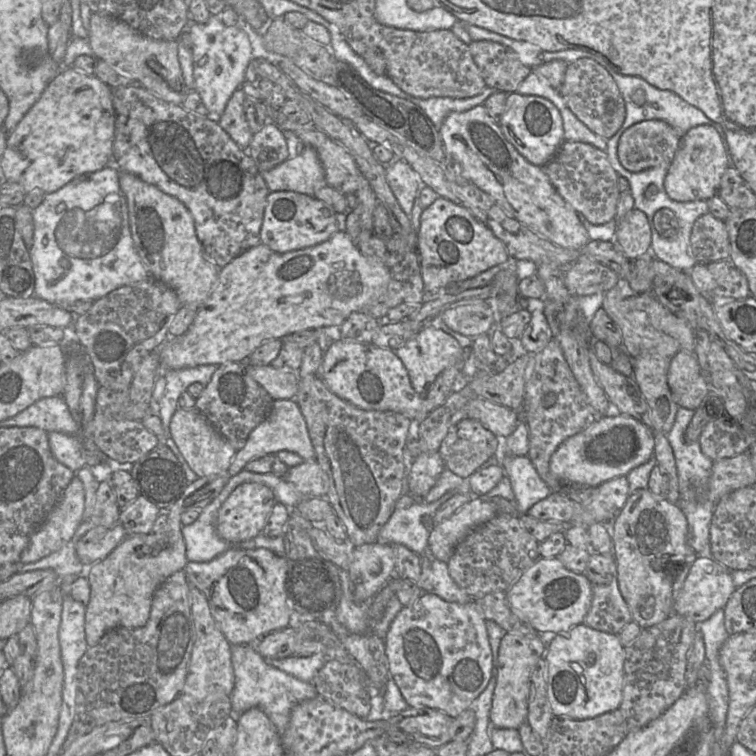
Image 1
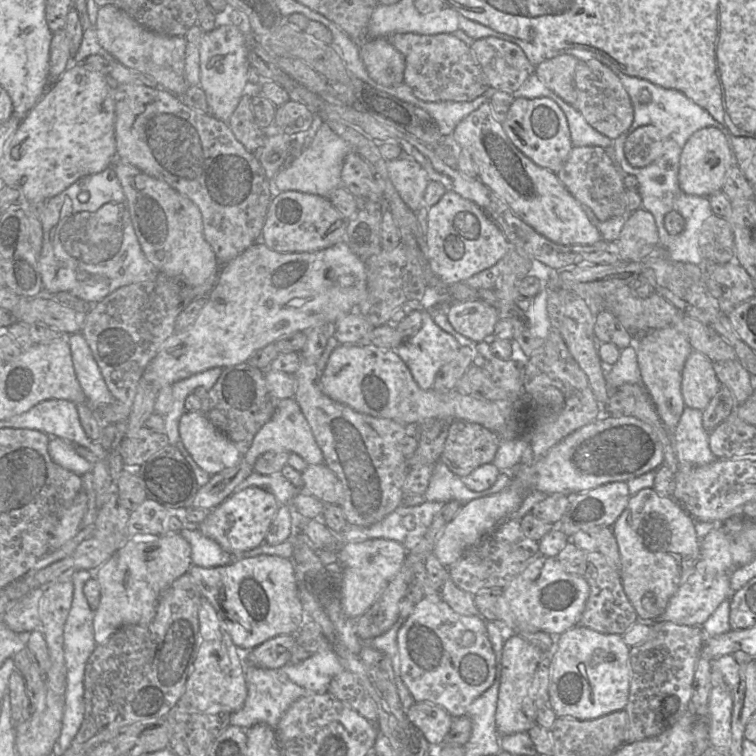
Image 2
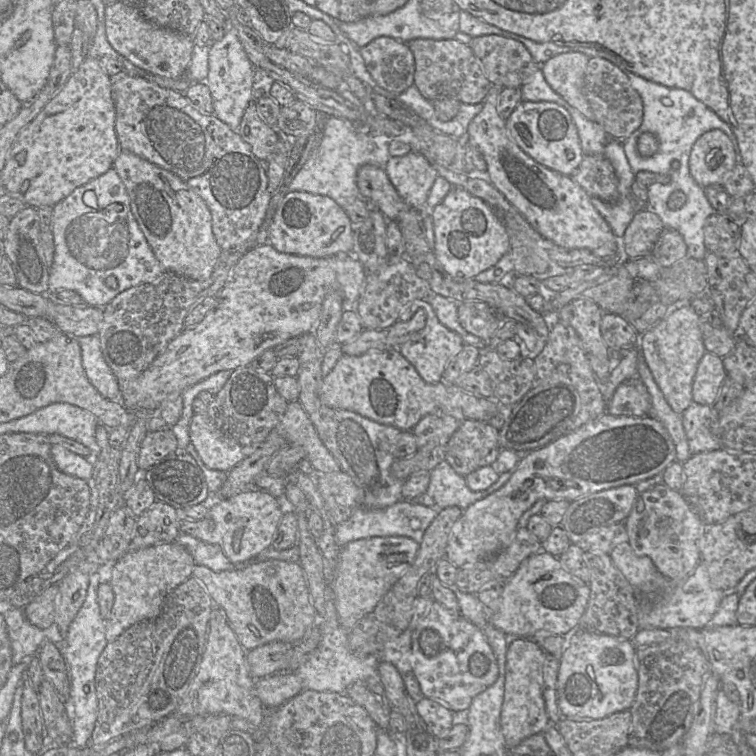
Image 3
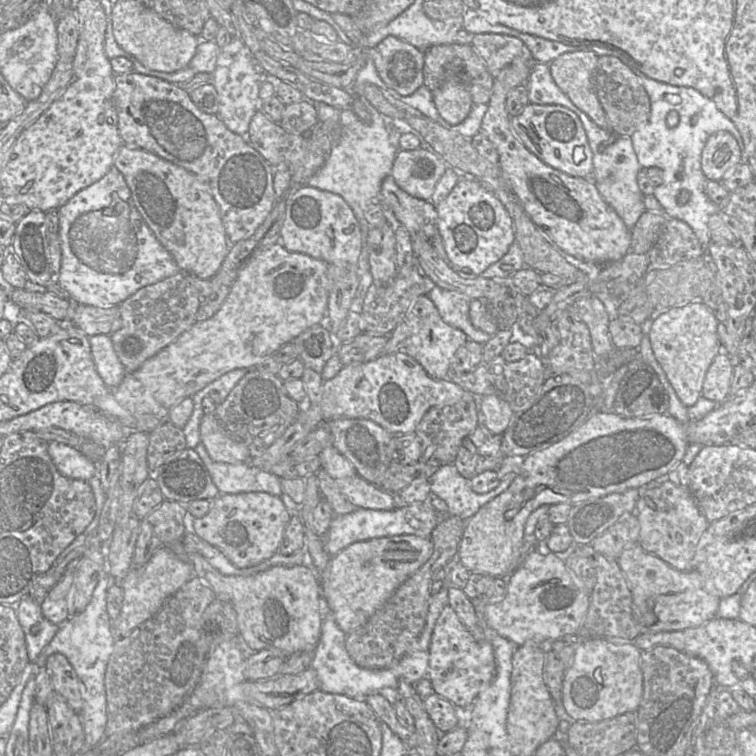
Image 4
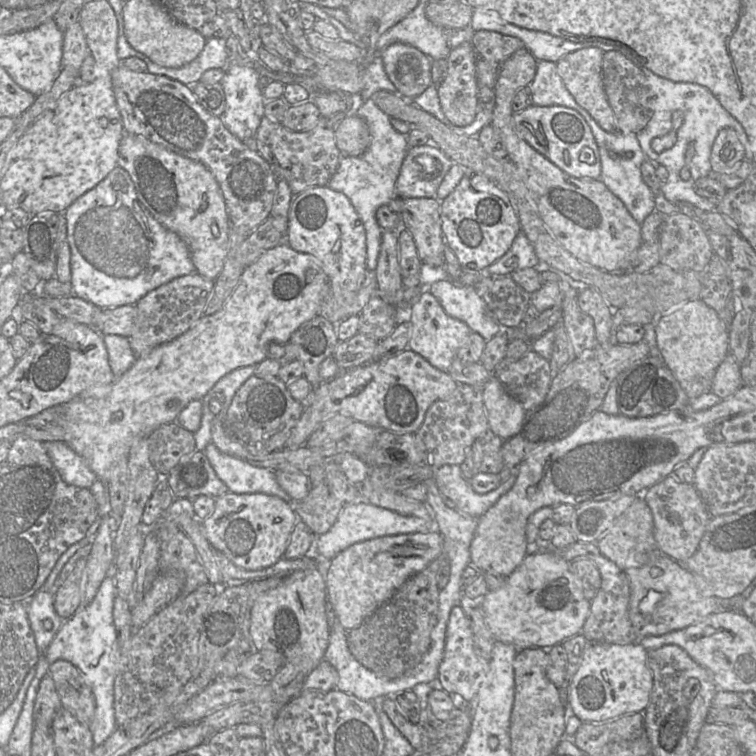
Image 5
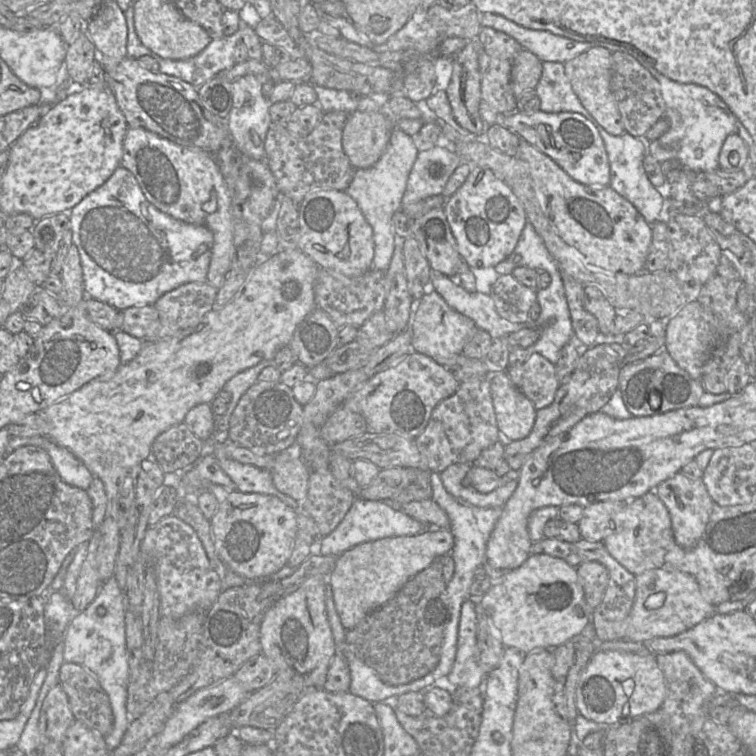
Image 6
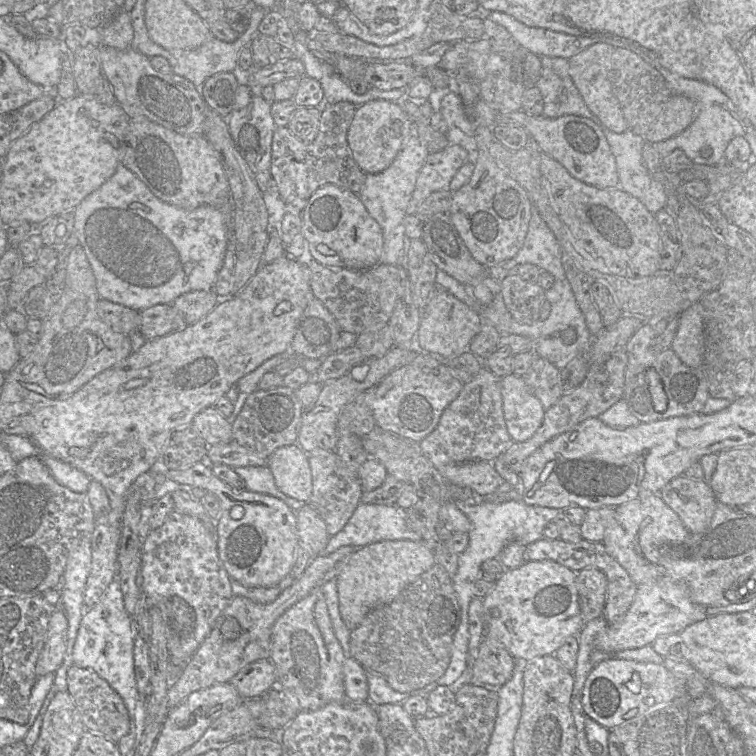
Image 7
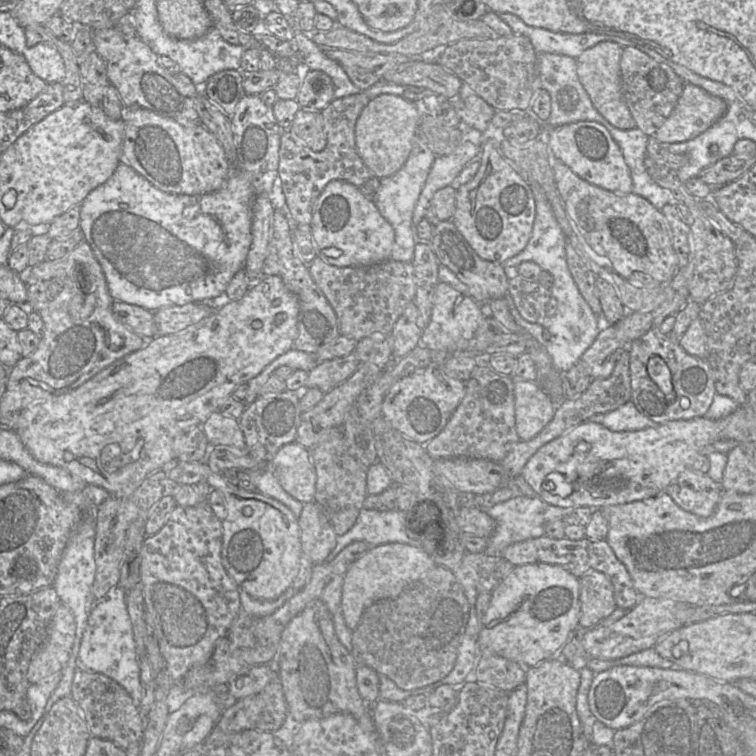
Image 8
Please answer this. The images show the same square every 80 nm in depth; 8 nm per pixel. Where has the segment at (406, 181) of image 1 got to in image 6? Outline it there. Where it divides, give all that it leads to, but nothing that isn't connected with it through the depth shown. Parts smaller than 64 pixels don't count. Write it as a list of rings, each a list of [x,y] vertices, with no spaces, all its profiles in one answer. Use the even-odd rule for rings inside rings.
[[[433,146],[419,151],[408,176],[402,206],[439,195],[461,158],[445,147]]]

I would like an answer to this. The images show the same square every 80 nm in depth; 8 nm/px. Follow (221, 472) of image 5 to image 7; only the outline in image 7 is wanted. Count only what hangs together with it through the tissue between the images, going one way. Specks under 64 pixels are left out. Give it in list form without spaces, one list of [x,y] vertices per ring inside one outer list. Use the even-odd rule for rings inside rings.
[[[268,466],[232,467],[244,480],[245,489],[252,492],[274,496],[282,500],[294,512],[299,511],[305,502],[296,500],[282,493],[276,486]]]

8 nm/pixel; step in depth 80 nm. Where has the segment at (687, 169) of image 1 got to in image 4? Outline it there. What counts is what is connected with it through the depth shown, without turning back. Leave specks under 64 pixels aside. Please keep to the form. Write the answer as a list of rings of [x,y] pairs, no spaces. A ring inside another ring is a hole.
[[[728,131],[709,136],[701,154],[701,169],[707,180],[721,181],[743,160],[736,139]]]

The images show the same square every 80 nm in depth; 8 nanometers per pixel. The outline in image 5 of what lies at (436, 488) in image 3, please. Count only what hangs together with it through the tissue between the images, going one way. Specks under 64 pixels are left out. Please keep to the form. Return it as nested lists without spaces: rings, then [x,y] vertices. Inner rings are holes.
[[[460,465],[439,467],[435,471],[434,480],[440,493],[452,501],[456,509],[471,516],[480,517],[512,488],[516,476],[512,474],[497,488],[484,494],[474,491],[470,482],[463,476]]]

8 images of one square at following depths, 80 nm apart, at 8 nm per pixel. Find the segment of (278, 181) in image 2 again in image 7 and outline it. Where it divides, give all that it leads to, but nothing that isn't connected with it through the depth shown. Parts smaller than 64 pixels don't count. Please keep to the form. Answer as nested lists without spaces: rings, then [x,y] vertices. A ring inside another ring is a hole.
[[[412,133],[388,168],[380,173],[366,175],[358,196],[383,232],[380,263],[403,265],[407,270],[407,242],[410,239],[405,235],[404,218],[407,215],[417,177],[428,155],[429,152],[424,143],[415,133]]]

